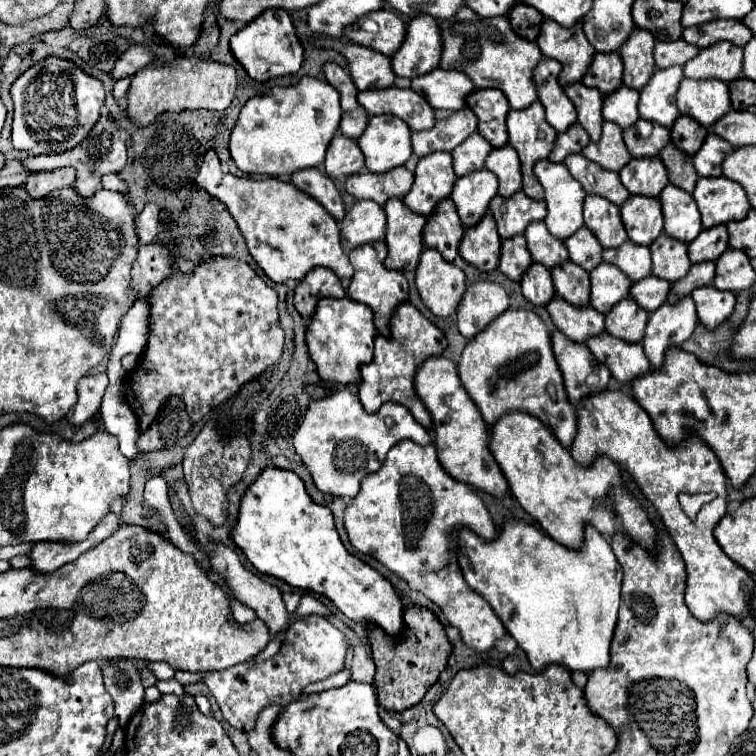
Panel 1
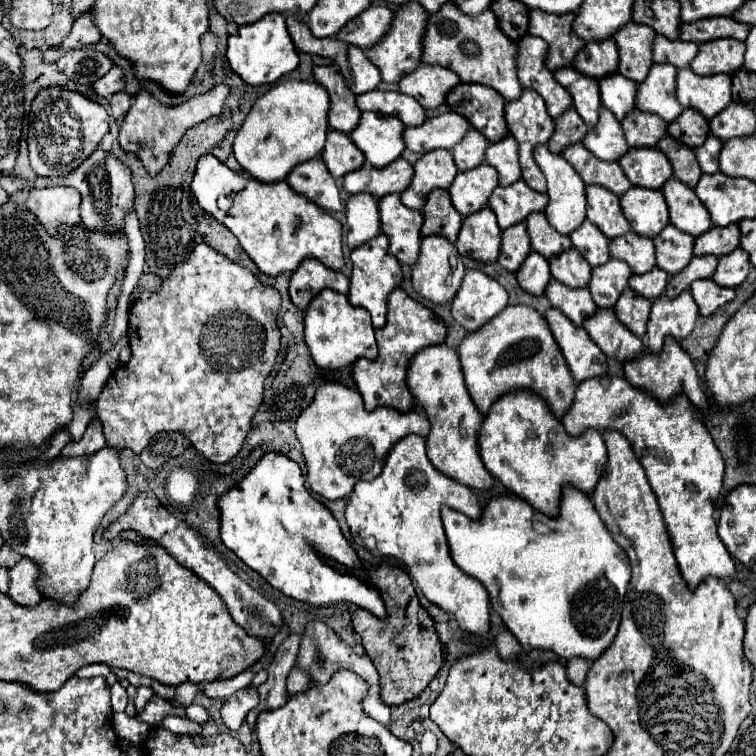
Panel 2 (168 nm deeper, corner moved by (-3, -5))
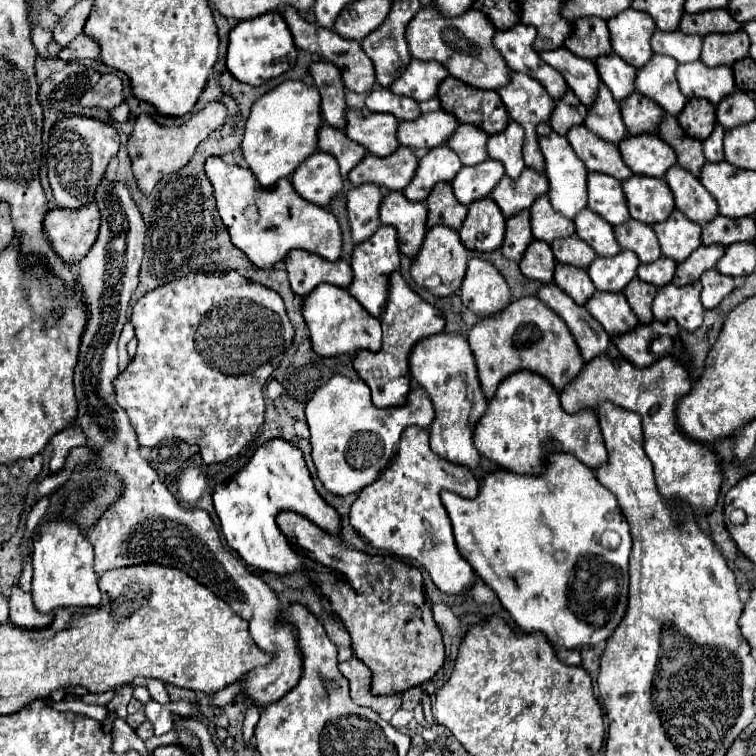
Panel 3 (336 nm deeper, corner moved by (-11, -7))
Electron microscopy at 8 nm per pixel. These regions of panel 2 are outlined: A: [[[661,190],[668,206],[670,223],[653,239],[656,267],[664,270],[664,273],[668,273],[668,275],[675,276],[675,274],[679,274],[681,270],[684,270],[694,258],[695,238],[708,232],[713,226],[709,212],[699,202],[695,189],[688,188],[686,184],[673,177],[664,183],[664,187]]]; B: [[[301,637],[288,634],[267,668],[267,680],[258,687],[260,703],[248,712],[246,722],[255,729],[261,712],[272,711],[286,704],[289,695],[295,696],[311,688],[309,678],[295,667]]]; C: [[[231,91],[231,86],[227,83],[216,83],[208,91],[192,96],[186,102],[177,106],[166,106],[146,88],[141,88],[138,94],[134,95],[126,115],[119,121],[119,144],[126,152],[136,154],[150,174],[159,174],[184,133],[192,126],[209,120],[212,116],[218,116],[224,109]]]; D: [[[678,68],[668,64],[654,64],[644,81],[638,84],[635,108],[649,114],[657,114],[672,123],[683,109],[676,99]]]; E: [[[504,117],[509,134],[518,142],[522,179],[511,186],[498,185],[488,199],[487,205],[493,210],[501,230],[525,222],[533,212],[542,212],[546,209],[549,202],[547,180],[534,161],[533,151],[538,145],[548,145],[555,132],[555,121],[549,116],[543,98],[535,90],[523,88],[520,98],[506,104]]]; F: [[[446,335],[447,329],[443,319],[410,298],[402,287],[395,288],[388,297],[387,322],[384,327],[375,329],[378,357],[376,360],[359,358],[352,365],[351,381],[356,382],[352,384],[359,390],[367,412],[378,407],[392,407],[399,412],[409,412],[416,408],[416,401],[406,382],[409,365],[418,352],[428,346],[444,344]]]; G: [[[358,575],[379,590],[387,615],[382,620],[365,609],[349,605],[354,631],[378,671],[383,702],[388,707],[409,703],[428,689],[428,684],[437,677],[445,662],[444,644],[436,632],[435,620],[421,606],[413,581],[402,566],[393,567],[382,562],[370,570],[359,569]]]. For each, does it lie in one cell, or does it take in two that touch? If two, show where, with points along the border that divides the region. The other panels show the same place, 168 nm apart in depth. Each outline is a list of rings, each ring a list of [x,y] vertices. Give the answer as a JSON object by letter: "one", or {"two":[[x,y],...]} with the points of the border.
{"A":{"two":[[668,223],[671,223],[683,232],[689,233],[694,239]]},"B":{"two":[[294,667],[286,678],[285,687],[288,695]]},"C":"one","D":"one","E":{"two":[[521,179],[535,191],[546,193]]},"F":"one","G":"one"}

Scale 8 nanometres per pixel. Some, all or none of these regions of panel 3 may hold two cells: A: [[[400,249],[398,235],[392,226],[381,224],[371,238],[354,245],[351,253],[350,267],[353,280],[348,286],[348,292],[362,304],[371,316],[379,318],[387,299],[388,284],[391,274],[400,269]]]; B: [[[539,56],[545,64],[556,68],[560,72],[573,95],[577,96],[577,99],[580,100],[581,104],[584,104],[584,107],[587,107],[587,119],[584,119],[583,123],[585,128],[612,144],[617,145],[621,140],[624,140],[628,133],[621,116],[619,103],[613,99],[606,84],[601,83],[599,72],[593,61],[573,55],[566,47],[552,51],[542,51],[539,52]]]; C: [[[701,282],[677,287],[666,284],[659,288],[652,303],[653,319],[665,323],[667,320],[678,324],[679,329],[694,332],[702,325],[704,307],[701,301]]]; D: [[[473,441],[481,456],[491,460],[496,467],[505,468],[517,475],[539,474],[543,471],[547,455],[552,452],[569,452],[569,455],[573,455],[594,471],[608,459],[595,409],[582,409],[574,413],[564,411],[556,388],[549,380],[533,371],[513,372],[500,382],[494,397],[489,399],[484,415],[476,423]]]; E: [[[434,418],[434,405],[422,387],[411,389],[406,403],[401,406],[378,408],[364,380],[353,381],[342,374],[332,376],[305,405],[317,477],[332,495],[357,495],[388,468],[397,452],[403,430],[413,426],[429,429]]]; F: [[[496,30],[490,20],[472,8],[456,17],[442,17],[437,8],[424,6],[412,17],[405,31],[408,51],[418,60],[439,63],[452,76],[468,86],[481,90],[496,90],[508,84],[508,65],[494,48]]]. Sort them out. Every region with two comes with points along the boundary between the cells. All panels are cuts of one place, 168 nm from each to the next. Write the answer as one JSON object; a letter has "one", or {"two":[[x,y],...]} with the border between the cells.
{"A":"one","B":{"two":[[601,83],[598,86],[598,92],[594,101],[587,107]]},"C":"one","D":"one","E":"one","F":"one"}

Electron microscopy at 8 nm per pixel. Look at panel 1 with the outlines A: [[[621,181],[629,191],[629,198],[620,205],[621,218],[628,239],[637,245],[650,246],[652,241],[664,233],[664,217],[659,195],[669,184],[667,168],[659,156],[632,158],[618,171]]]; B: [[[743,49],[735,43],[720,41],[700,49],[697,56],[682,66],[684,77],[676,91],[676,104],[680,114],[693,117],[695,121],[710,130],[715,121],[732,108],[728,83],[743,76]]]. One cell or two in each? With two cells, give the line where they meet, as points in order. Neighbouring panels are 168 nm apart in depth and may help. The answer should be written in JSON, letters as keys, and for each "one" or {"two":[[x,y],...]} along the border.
{"A":{"two":[[629,194],[655,196],[657,198]]},"B":{"two":[[684,76],[691,78],[719,78],[727,83]]}}

